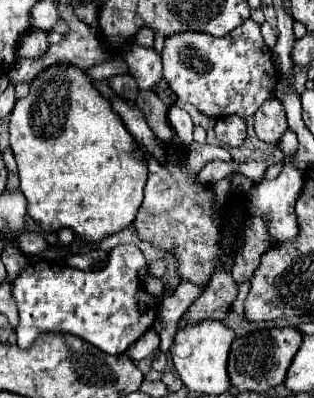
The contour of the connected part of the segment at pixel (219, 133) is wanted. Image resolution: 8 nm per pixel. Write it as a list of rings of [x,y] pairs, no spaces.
[[[230,115],[226,119],[218,119],[214,131],[216,131],[216,137],[222,143],[240,145],[246,137],[246,123],[244,123],[244,119],[240,119],[236,115]]]

